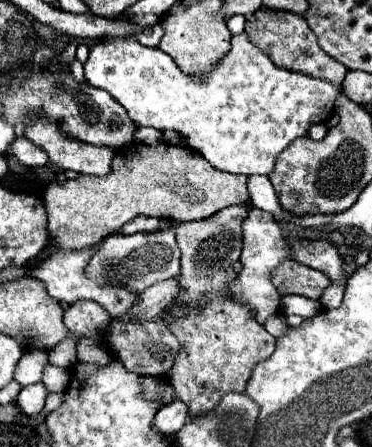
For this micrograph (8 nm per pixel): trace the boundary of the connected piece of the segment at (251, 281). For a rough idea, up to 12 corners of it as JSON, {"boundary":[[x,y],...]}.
{"boundary":[[269,212],[243,220],[239,278],[231,294],[263,324],[279,312],[271,282],[289,244]]}

